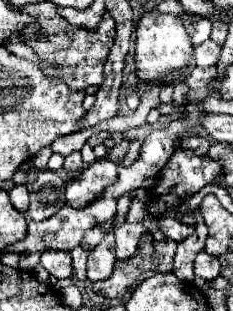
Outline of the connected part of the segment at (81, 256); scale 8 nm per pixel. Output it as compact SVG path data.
M76 246L72 252L72 260L74 260L74 274L80 278L80 280L86 280L86 248L84 246Z

